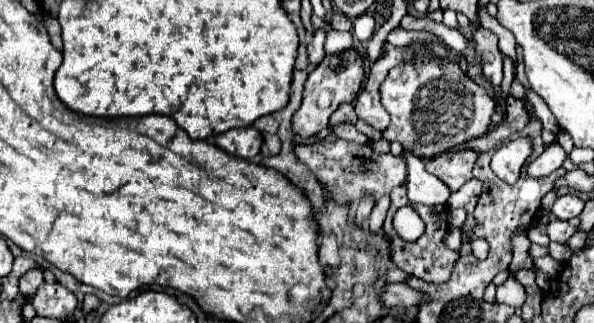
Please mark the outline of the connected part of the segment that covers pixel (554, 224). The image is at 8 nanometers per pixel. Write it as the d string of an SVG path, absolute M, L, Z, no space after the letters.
M554 219L554 221L550 221L550 223L548 223L548 237L550 237L550 241L564 243L564 241L566 241L566 239L570 239L576 231L578 231L578 227L572 227L568 221Z

